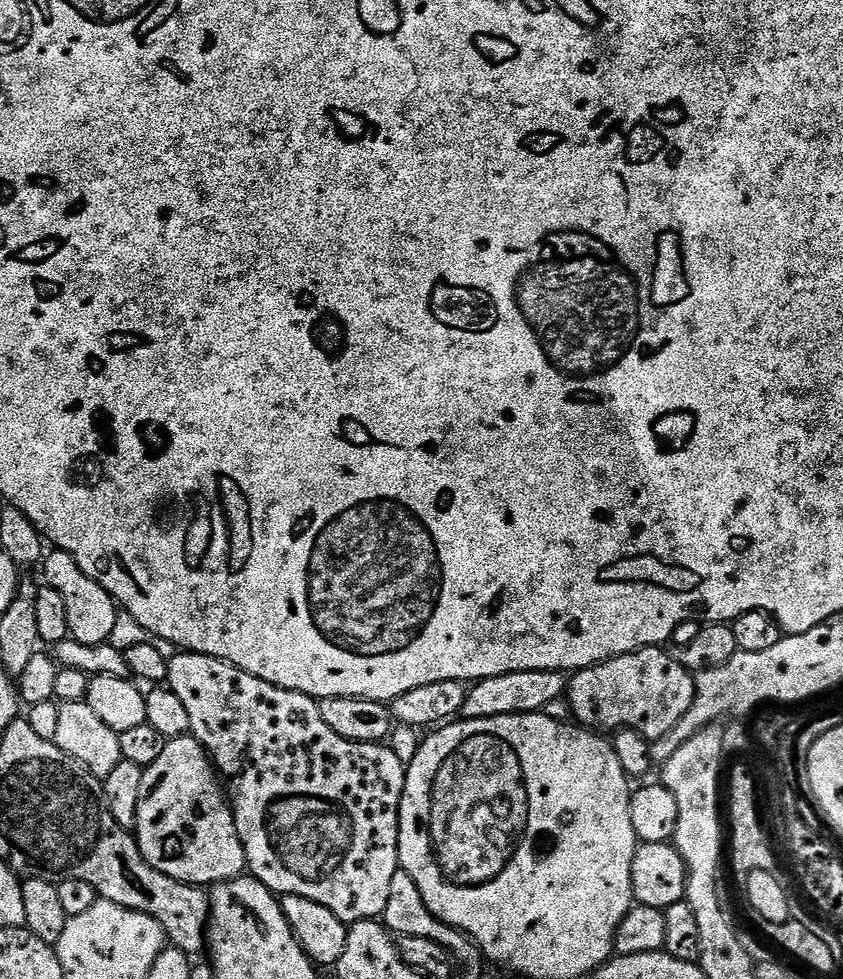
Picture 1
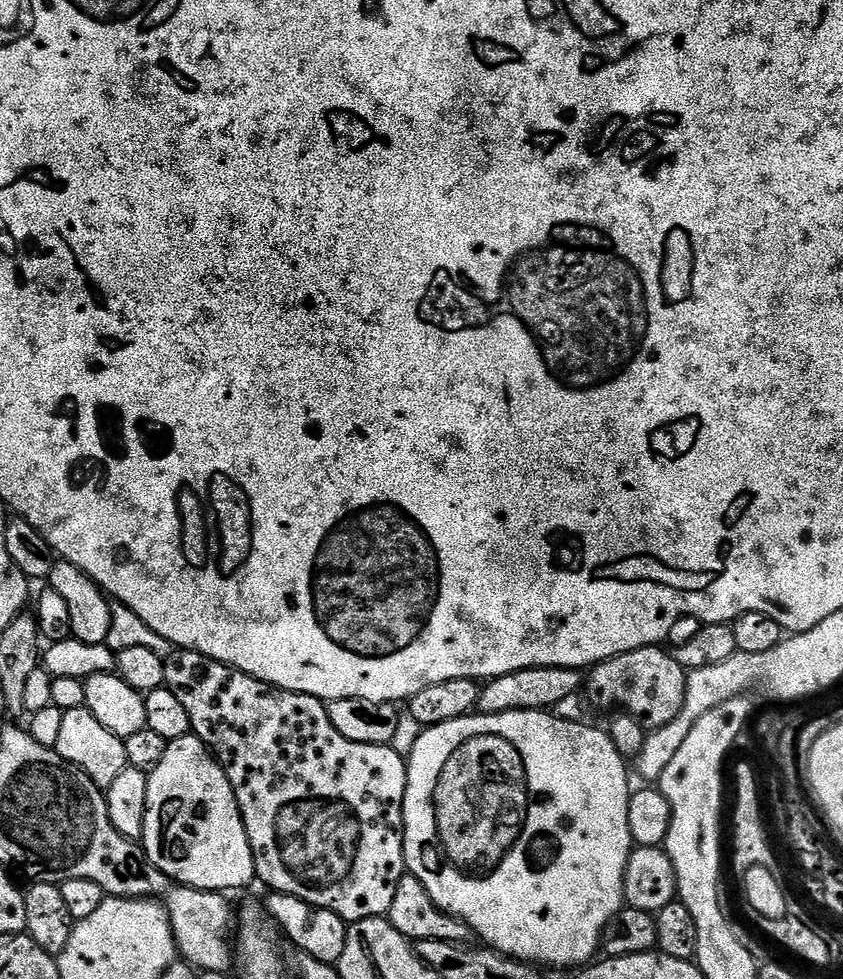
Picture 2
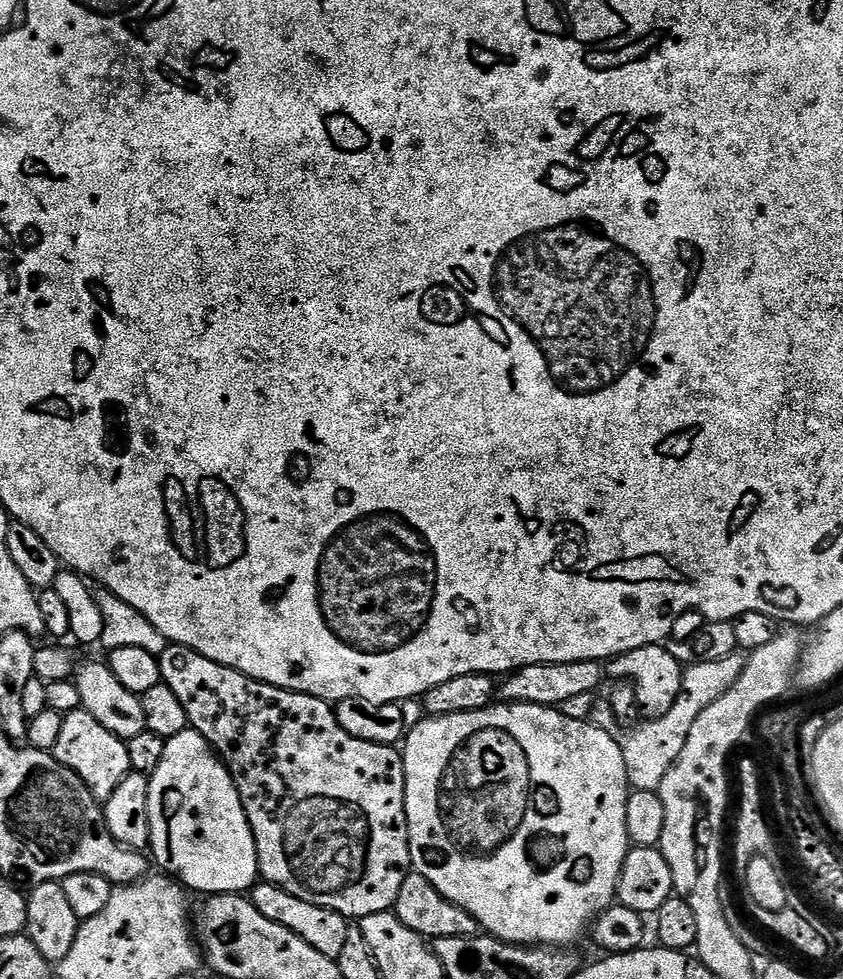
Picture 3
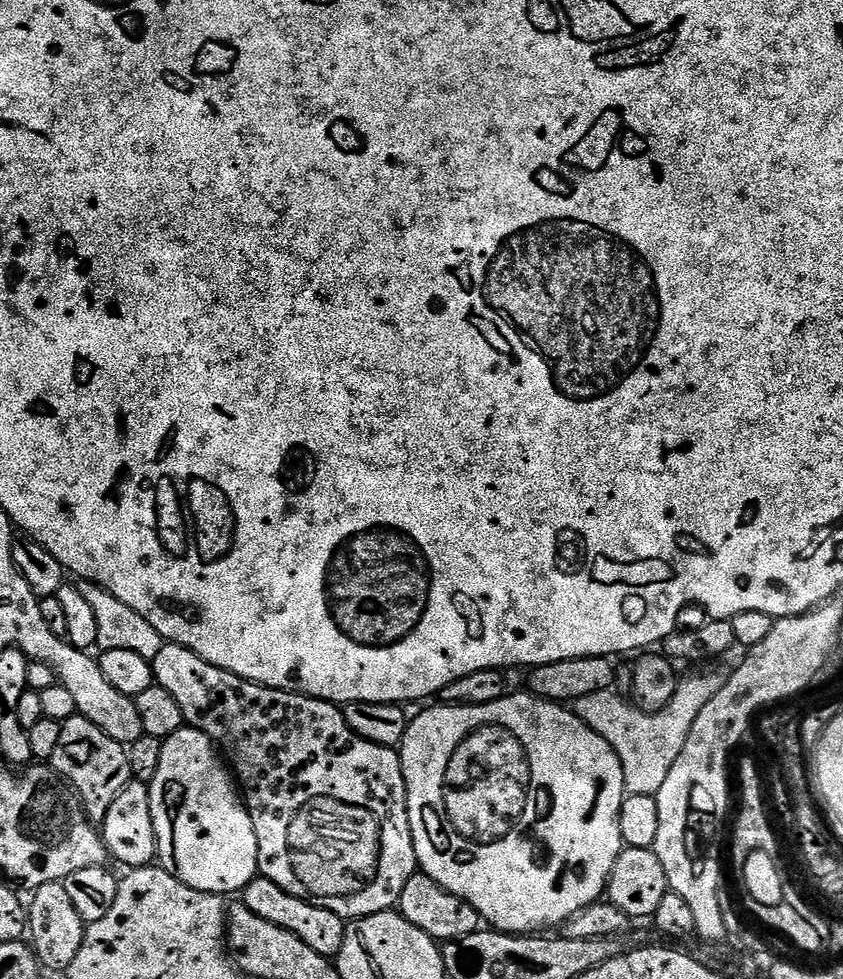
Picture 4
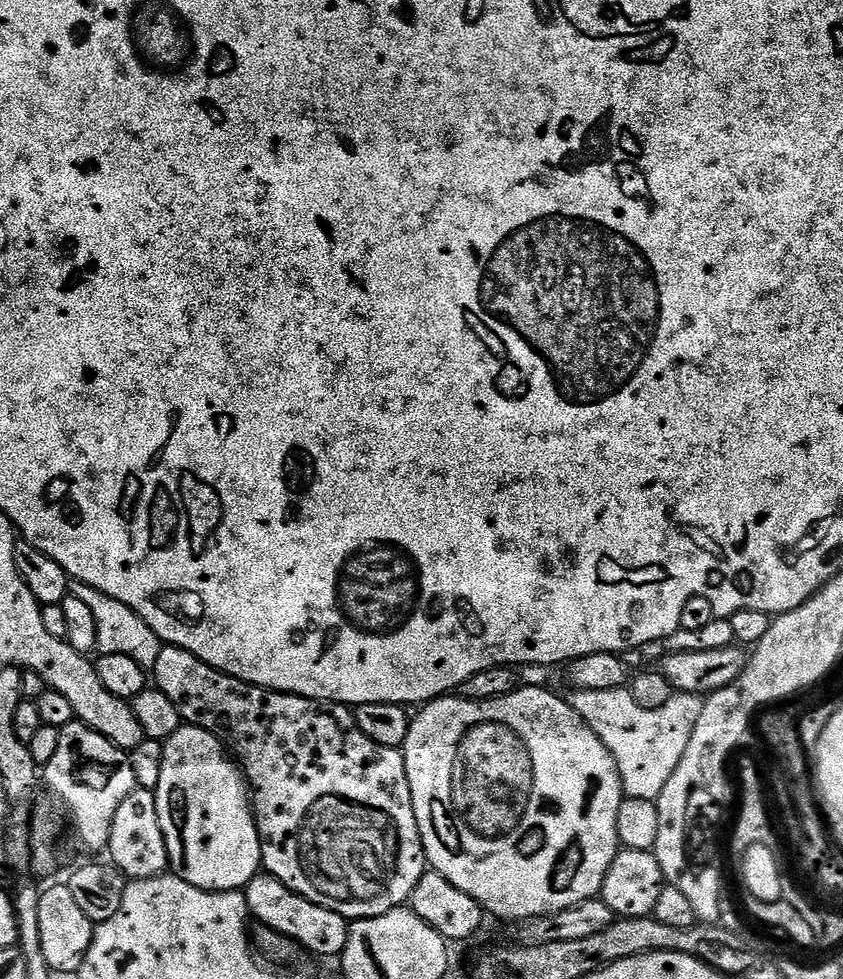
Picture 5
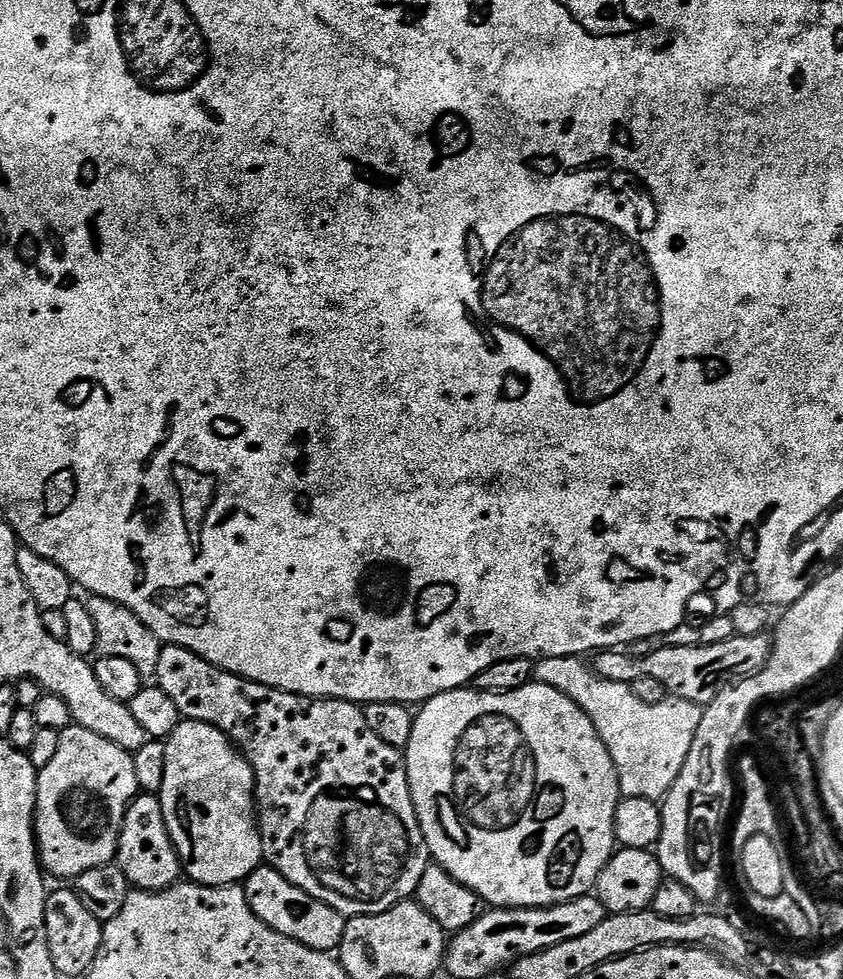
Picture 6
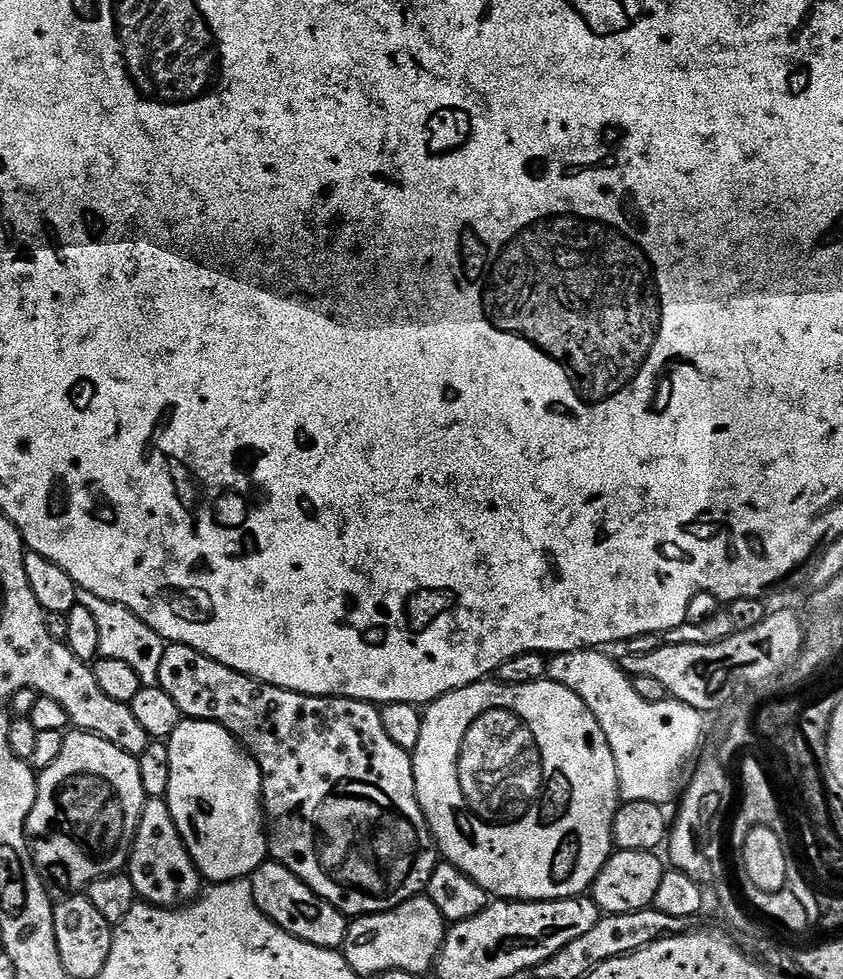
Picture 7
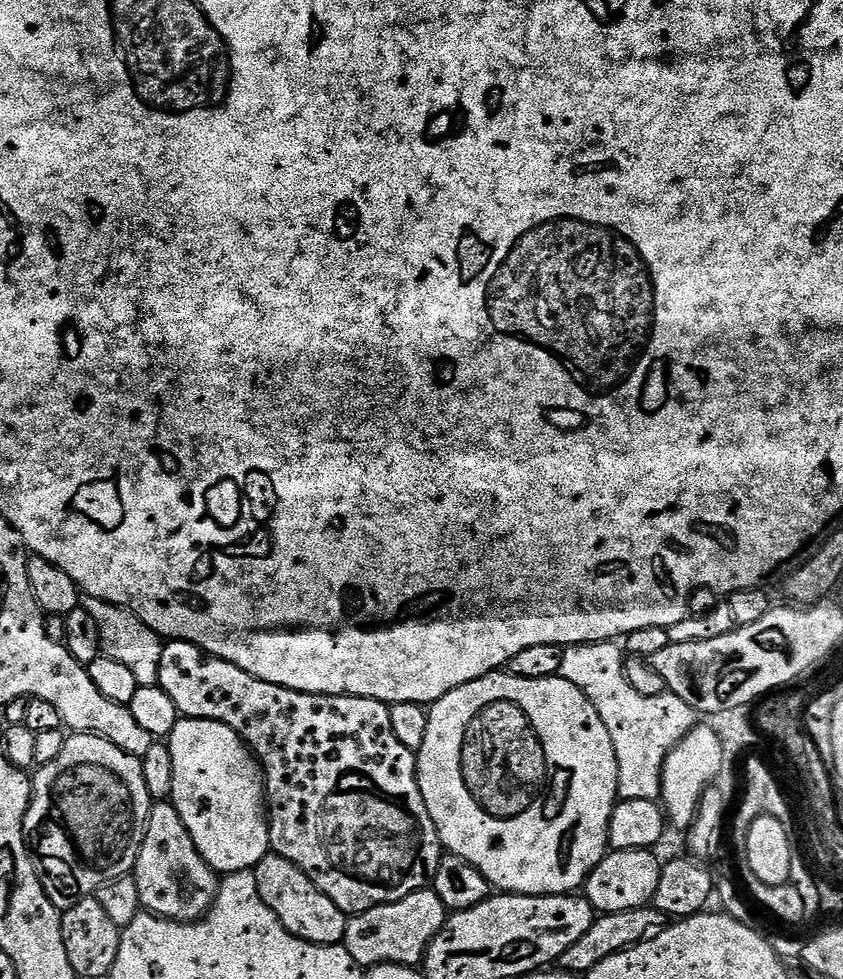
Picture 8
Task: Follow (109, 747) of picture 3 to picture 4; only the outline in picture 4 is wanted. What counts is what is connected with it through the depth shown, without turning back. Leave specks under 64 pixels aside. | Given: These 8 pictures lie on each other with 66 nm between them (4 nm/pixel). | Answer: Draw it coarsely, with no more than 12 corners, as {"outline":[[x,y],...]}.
{"outline":[[79,714],[50,761],[93,822],[132,780],[125,745]]}

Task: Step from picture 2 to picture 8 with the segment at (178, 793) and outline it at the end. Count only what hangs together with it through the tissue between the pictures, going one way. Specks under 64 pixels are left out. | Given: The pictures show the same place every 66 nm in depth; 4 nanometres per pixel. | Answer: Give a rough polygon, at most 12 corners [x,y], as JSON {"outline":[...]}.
{"outline":[[230,726],[166,737],[170,802],[217,874],[269,855],[264,773]]}

